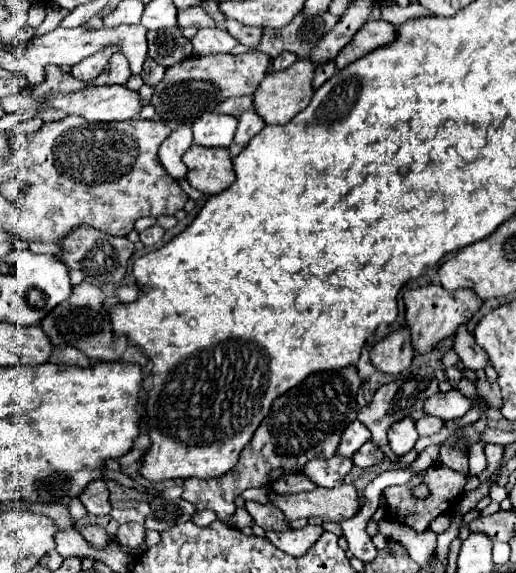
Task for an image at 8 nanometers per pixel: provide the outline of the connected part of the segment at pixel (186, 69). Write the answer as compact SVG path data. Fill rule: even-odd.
M248 51L244 55L206 55L188 57L176 65L170 65L164 79L154 85L152 107L164 123L188 123L192 125L202 113L214 111L222 101L240 95L252 95L260 81L266 77L270 57L260 51Z

